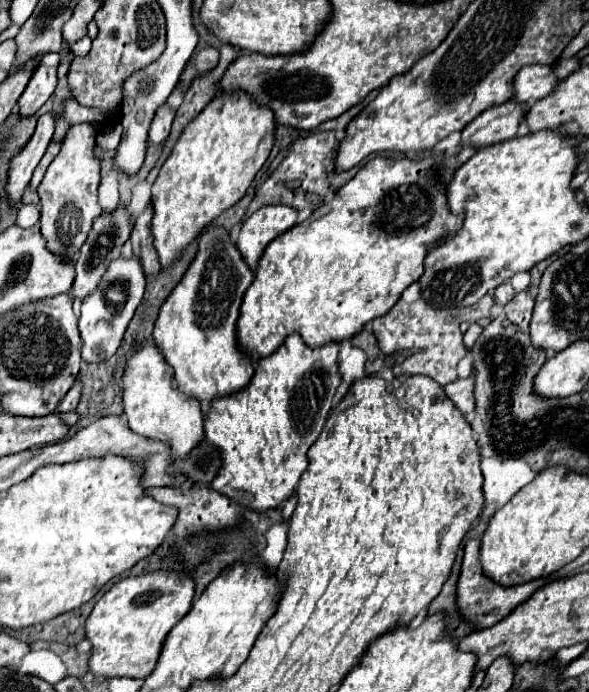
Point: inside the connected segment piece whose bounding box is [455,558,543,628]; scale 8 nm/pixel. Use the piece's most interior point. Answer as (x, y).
(481, 602)

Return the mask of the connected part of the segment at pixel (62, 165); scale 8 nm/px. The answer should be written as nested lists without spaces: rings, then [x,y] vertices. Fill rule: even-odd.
[[[77,124],[71,126],[63,138],[61,152],[55,156],[55,160],[49,164],[45,178],[39,186],[39,198],[41,198],[41,234],[47,240],[47,250],[55,252],[67,262],[75,262],[73,256],[77,256],[79,248],[85,244],[93,220],[101,216],[101,208],[97,202],[97,188],[99,188],[99,160],[93,156],[93,146],[95,146],[95,128],[91,124]]]

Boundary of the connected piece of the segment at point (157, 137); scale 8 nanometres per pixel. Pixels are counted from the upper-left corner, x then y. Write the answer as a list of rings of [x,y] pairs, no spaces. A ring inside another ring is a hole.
[[[167,104],[161,106],[161,110],[157,110],[157,114],[151,122],[151,128],[149,128],[149,142],[163,144],[163,140],[169,136],[173,116],[175,116],[175,112]]]

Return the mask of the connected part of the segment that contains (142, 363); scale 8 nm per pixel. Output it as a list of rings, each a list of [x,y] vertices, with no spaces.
[[[143,344],[143,348],[133,354],[133,358],[127,362],[123,380],[125,416],[129,420],[129,428],[135,434],[169,444],[171,458],[185,458],[199,442],[203,442],[205,432],[201,406],[197,400],[187,398],[177,390],[173,368],[169,368],[155,344]]]

